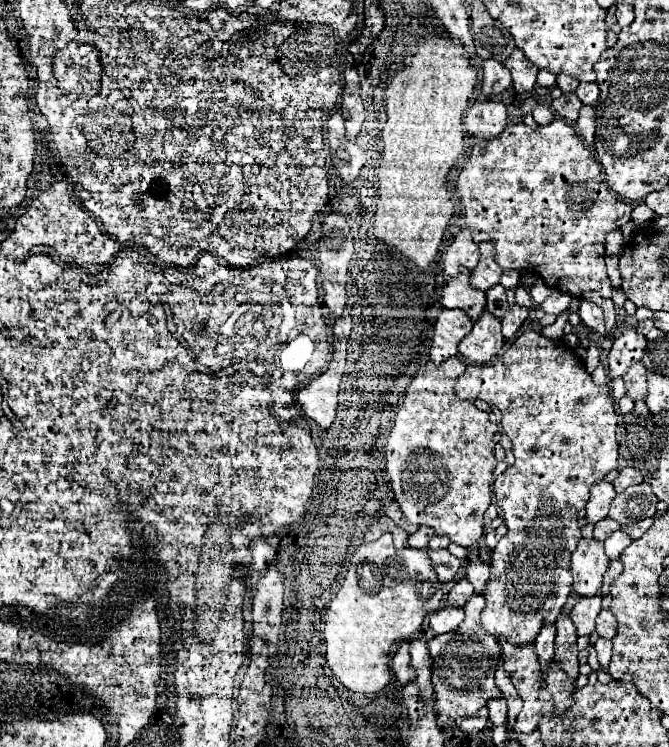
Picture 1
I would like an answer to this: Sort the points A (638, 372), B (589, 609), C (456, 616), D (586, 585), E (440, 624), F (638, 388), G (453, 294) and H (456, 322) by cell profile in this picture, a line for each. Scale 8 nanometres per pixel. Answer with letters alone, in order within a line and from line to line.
A F
B
C E
D
G
H

